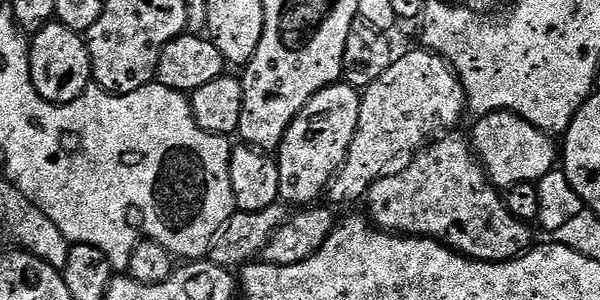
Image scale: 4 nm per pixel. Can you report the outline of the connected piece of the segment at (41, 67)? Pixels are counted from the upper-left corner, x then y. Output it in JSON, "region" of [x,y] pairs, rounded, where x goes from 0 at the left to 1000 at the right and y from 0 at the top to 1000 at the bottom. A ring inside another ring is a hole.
{"region":[[[88,67],[52,117],[47,183],[50,187],[50,240],[57,293],[63,307],[63,320],[70,320],[80,340],[90,340],[97,353],[112,340],[125,340],[142,300],[148,297],[150,277],[155,270],[145,137],[100,73]]]}

